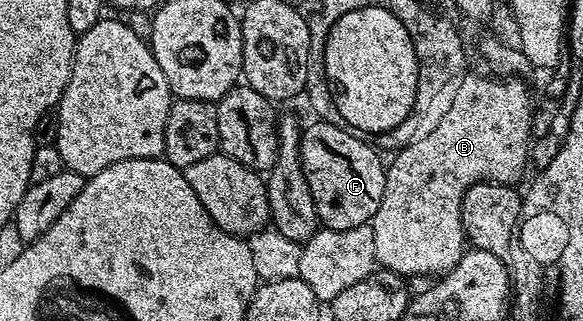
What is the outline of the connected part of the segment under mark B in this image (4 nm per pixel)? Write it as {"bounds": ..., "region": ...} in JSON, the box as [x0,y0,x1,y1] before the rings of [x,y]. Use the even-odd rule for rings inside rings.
{"bounds":[368,72,532,280],"region":[[[474,72],[467,73],[466,78],[460,84],[460,88],[452,100],[452,108],[449,108],[448,112],[444,113],[444,118],[440,120],[436,128],[433,128],[432,132],[420,140],[416,140],[410,146],[399,149],[391,157],[395,157],[391,162],[389,159],[386,166],[384,196],[380,200],[380,208],[374,213],[373,218],[368,223],[372,228],[372,240],[376,240],[376,263],[381,269],[391,270],[410,280],[420,277],[421,274],[434,274],[433,276],[447,274],[462,259],[464,253],[464,235],[462,233],[462,201],[464,200],[464,192],[468,192],[468,188],[475,186],[477,182],[517,183],[517,178],[525,172],[526,168],[528,169],[532,135],[530,136],[530,98],[526,95],[526,90],[528,91],[527,83],[519,80],[517,77],[507,77],[505,80],[497,76],[485,77],[481,78],[480,75],[474,74]]]}

